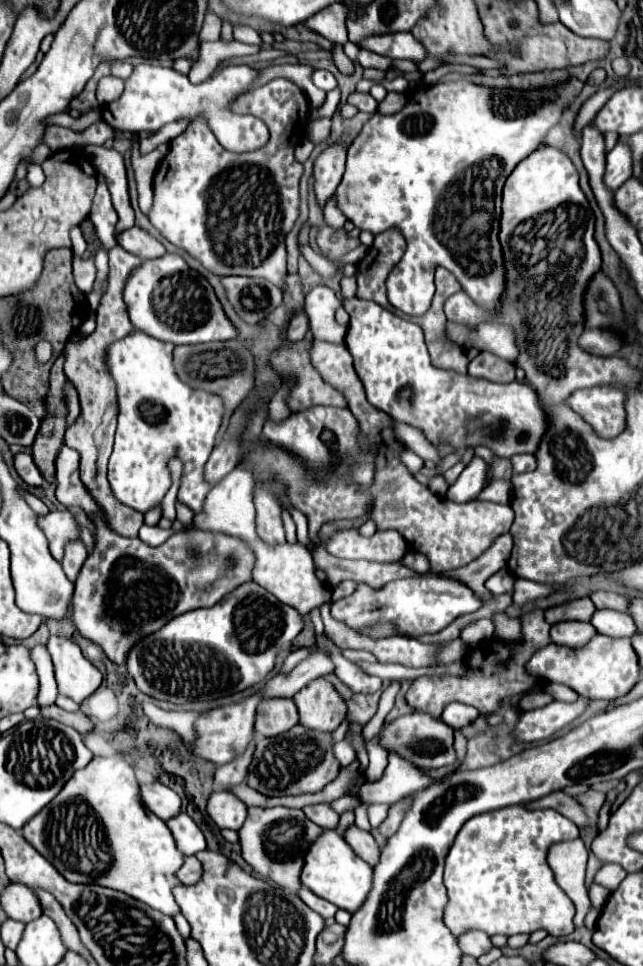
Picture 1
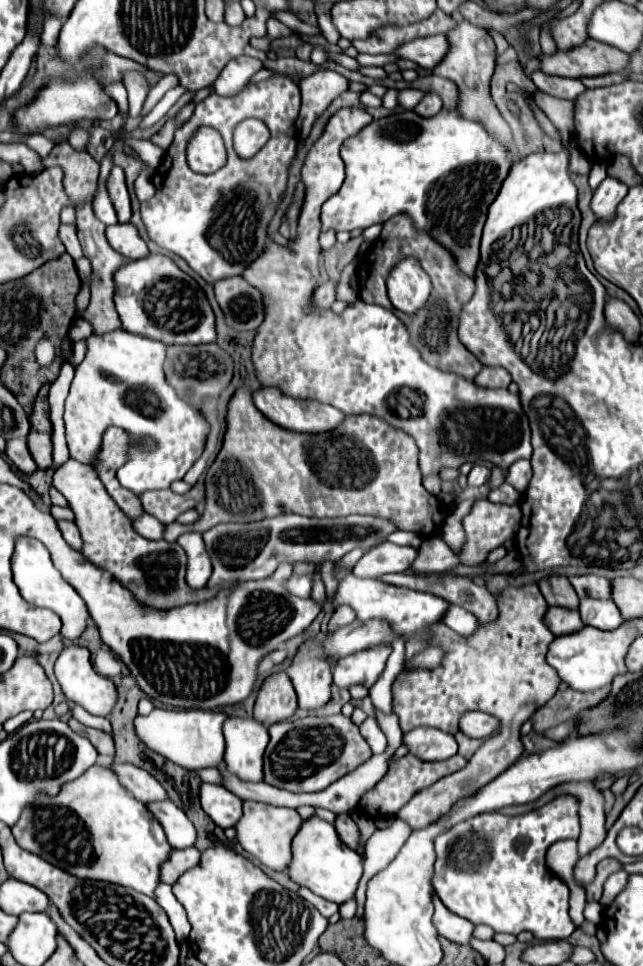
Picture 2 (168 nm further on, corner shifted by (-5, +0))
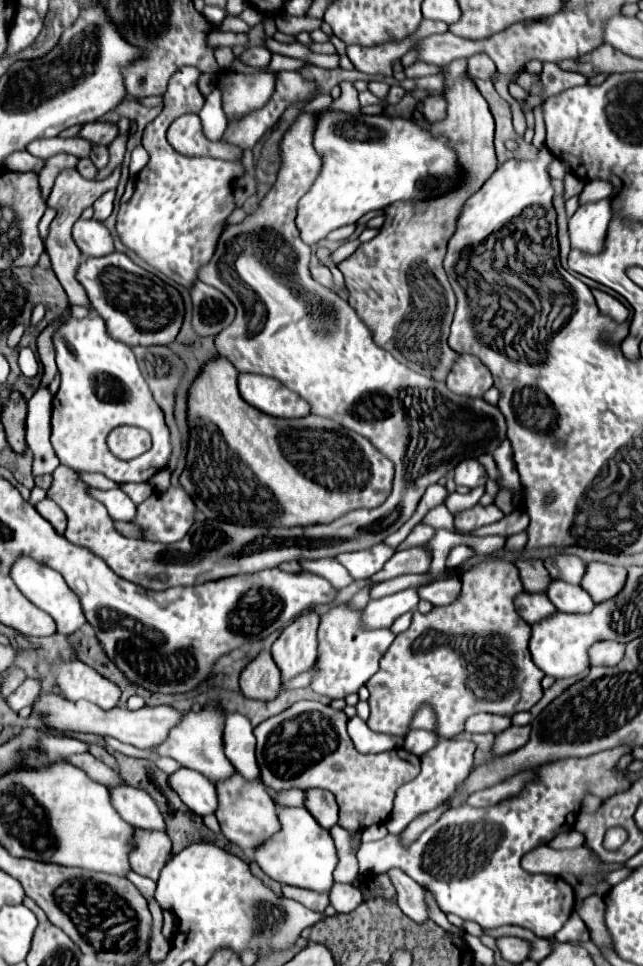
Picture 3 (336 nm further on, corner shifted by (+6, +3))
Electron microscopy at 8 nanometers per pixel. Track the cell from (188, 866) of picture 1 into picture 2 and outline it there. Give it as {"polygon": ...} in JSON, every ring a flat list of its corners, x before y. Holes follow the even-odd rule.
{"polygon":[[196,847,182,851,172,849,166,867,162,867,162,883,174,885,182,873,186,873,190,867,196,867,198,863,200,863,200,851]]}

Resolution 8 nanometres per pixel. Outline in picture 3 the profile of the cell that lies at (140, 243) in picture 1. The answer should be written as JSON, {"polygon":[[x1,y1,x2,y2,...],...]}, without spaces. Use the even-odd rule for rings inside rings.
{"polygon":[[77,220,73,226,73,240,83,258,107,256,113,252,113,238,105,224,97,220]]}

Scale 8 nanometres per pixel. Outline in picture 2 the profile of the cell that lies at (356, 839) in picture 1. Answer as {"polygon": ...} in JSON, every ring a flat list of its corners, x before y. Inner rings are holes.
{"polygon":[[338,815,336,817,336,823,334,823,340,839,354,851,358,851,360,855,364,853,364,847,360,845,360,829,358,825,352,821,350,815]]}

